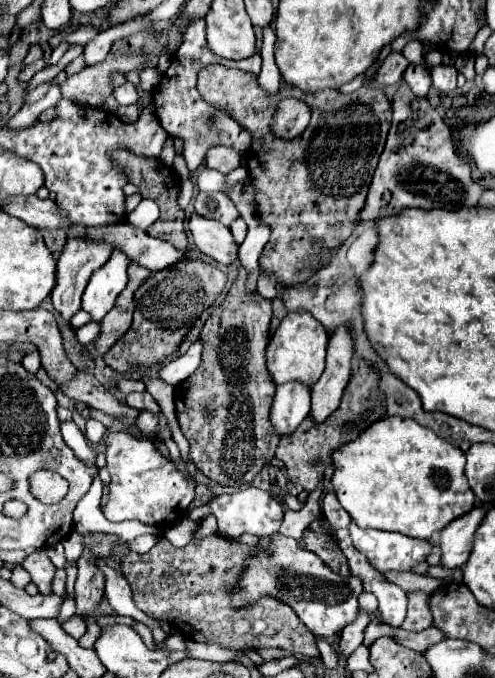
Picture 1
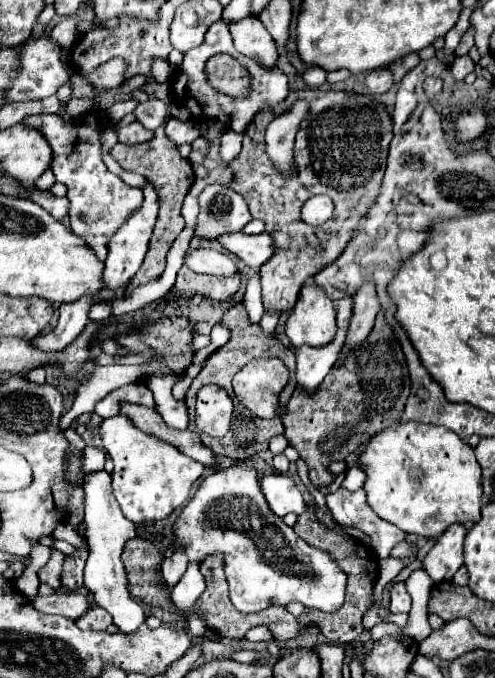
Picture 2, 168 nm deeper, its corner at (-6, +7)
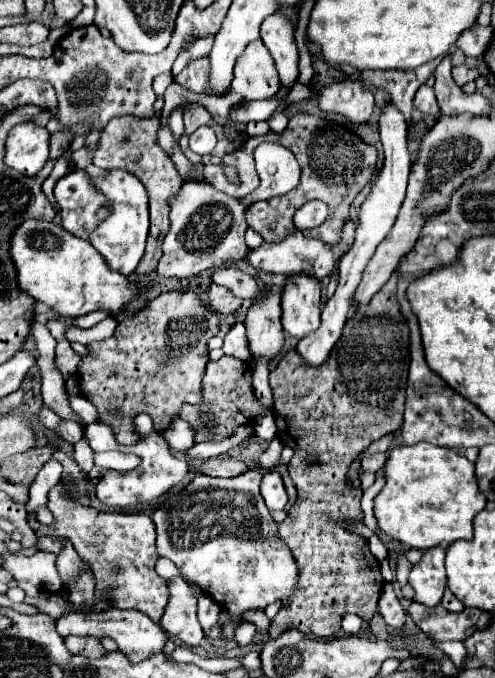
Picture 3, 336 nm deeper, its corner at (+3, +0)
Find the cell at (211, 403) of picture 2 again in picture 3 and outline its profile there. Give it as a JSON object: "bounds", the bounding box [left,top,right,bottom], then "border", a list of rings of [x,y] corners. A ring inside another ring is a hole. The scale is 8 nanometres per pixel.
{"bounds":[77,291,219,445],"border":[[[195,291],[161,293],[145,307],[121,319],[113,337],[87,345],[89,353],[81,359],[77,367],[77,381],[81,395],[97,407],[99,421],[109,423],[109,427],[113,427],[113,433],[117,433],[117,443],[121,445],[137,443],[137,439],[141,439],[137,431],[133,431],[133,419],[137,413],[153,415],[155,429],[159,435],[163,435],[172,419],[179,416],[183,403],[191,405],[201,403],[201,379],[205,373],[205,365],[209,361],[207,341],[217,333],[219,333],[219,315],[213,313]],[[169,371],[173,371],[171,377]],[[115,409],[121,411],[119,417],[113,415]]]}

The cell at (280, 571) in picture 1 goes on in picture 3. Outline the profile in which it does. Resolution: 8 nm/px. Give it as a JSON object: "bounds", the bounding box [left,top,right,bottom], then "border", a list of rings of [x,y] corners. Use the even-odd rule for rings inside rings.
{"bounds":[151,469,297,617],"border":[[[251,469],[233,479],[197,475],[179,493],[169,495],[151,515],[157,527],[159,557],[173,561],[191,583],[199,585],[203,593],[207,593],[233,617],[241,617],[249,609],[265,609],[275,599],[283,601],[297,589],[297,565],[289,547],[281,541],[277,523],[271,519],[269,509],[259,493],[261,477],[261,469]]]}

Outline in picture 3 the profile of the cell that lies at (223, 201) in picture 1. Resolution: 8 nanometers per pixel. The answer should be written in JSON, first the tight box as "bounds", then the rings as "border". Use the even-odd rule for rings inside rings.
{"bounds":[157,181,253,279],"border":[[[185,181],[177,195],[169,197],[171,229],[163,239],[163,257],[157,265],[157,273],[163,277],[191,279],[207,269],[245,259],[245,253],[249,253],[245,245],[245,207],[249,207],[249,203],[253,203],[251,195],[237,199],[217,191],[205,181]]]}

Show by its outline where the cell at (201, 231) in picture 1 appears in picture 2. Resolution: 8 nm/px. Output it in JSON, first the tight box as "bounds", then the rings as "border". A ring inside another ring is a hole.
{"bounds":[218,232,274,268],"border":[[[230,232],[226,236],[218,236],[218,242],[222,244],[222,248],[236,254],[252,268],[260,268],[274,252],[272,238],[266,236],[266,232],[256,236],[248,236],[244,232]]]}

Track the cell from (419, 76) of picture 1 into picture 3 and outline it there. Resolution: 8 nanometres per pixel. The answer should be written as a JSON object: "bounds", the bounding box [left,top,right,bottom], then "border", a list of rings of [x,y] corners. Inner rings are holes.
{"bounds":[413,85,439,117],"border":[[[421,85],[421,87],[419,87],[413,103],[415,103],[415,107],[417,107],[421,113],[425,113],[425,115],[431,115],[431,117],[439,115],[439,105],[437,105],[435,93],[433,93],[433,89],[427,87],[427,85]]]}

